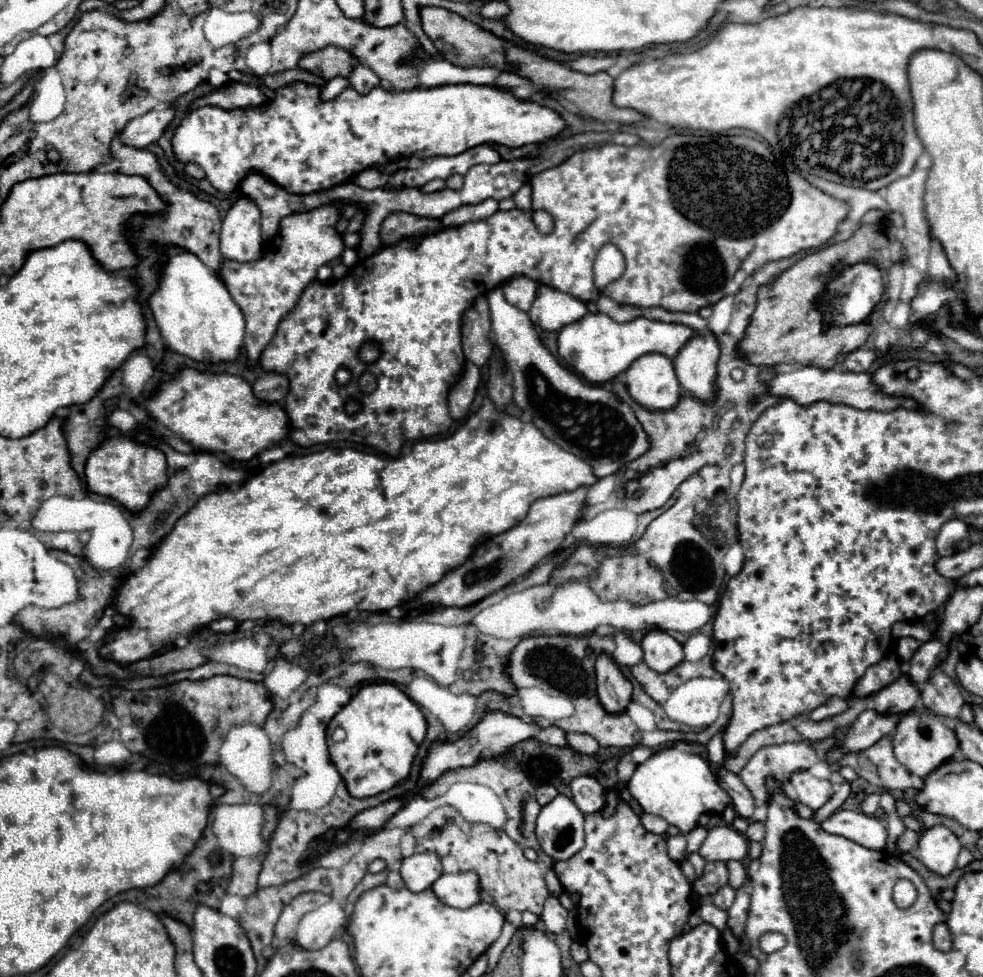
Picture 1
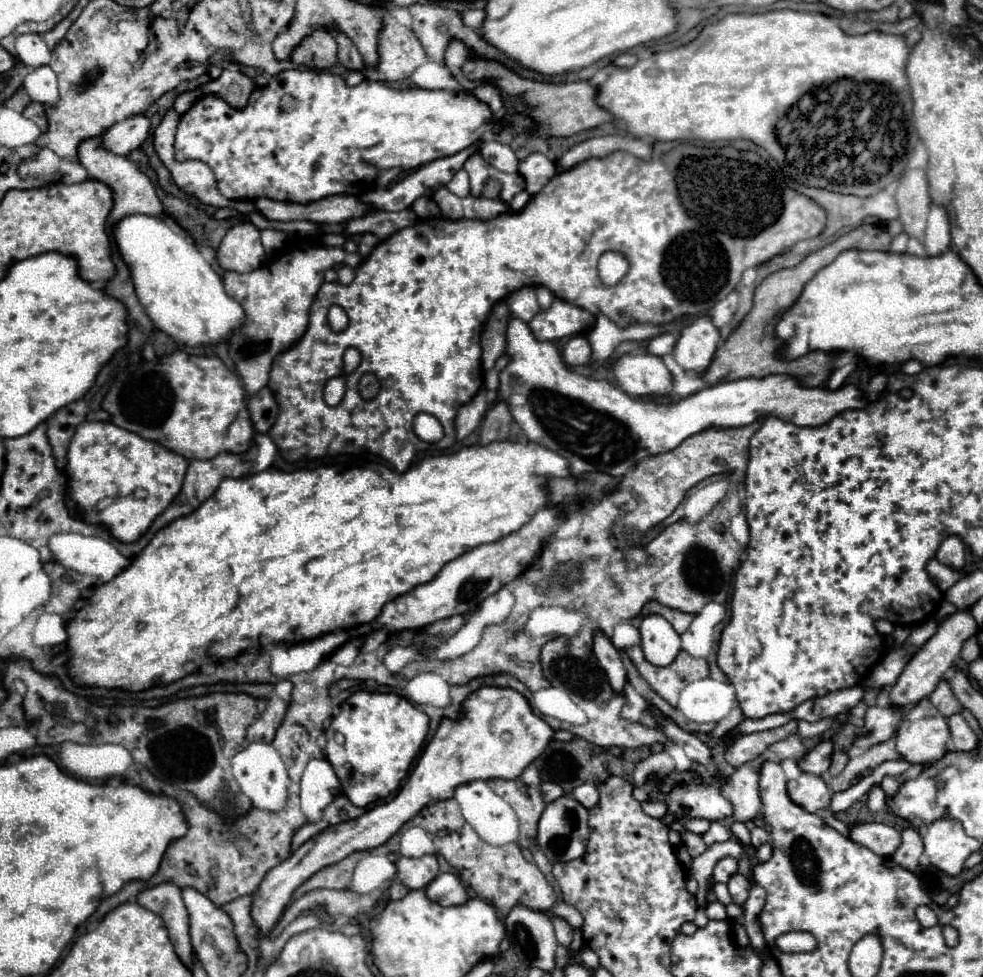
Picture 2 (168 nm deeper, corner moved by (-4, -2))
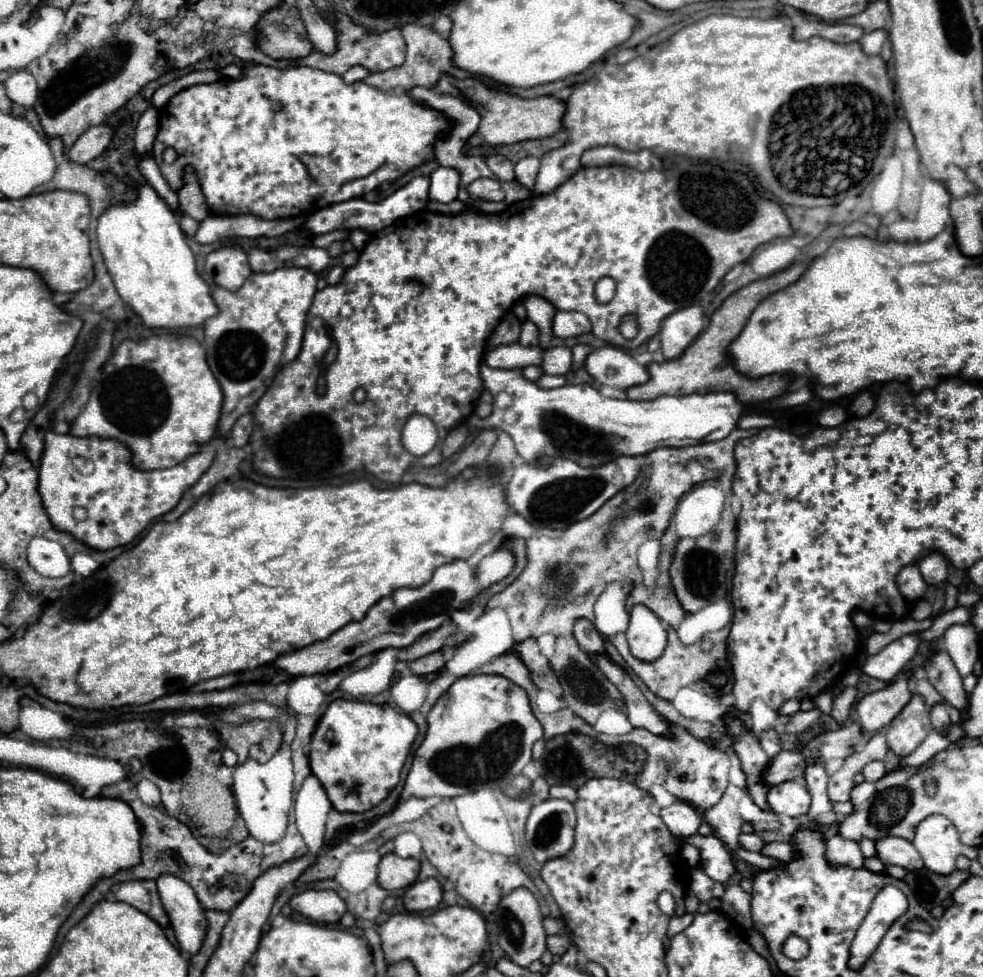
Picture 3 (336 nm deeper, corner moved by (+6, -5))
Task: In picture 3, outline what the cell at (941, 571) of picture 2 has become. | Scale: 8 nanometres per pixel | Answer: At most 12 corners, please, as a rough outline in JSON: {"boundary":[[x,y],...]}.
{"boundary":[[907,565],[897,575],[905,599],[915,601],[929,585],[917,565]]}

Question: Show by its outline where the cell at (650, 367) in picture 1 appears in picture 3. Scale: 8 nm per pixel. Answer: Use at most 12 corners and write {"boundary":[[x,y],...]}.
{"boundary":[[611,345],[593,349],[585,369],[621,391],[649,381],[649,371]]}

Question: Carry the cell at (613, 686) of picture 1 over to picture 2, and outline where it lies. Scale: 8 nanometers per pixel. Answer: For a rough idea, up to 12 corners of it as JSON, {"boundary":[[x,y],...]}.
{"boundary":[[601,630],[593,634],[593,652],[613,690],[627,684],[619,650]]}

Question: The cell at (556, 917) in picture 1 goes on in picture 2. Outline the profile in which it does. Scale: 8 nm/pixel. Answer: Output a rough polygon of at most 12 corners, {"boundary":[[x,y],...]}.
{"boundary":[[553,918],[557,942],[569,948],[573,928],[563,918]]}

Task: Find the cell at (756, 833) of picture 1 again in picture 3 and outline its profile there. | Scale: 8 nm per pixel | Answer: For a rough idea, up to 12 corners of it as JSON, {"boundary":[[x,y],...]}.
{"boundary":[[741,833],[739,843],[747,851],[761,851],[765,845],[757,833]]}

